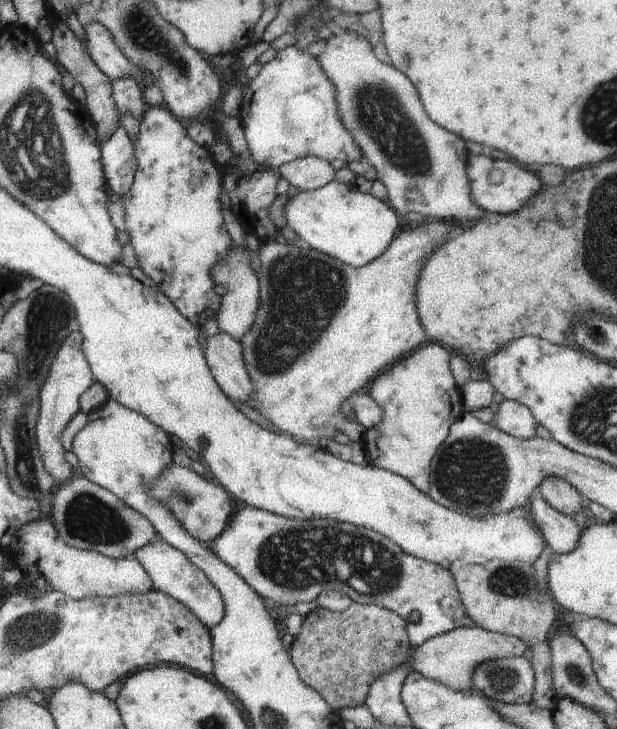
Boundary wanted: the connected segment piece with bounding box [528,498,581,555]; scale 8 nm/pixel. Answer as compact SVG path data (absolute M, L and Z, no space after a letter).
M543 498L530 499L528 507L536 527L554 553L567 555L578 546L581 530L573 517L558 512Z

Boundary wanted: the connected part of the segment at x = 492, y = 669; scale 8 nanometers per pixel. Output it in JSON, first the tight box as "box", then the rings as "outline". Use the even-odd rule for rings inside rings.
{"box":[474,657,535,705],"outline":[[[525,657],[486,661],[474,671],[474,688],[482,695],[511,705],[533,702],[535,672]]]}

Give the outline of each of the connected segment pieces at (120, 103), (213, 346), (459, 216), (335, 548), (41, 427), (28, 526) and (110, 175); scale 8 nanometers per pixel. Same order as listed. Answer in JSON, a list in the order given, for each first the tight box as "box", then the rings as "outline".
[{"box":[111,78,147,120],"outline":[[[133,78],[114,79],[111,81],[111,93],[121,116],[130,112],[134,118],[141,120],[147,105],[138,87],[138,80]]]},{"box":[205,332,255,404],"outline":[[[220,332],[207,339],[205,357],[220,390],[230,399],[246,404],[253,400],[255,384],[244,364],[241,344]]]},{"box":[315,30,486,227],"outline":[[[342,30],[339,33],[332,35],[328,40],[326,40],[324,51],[322,51],[322,53],[315,59],[318,66],[325,72],[328,80],[331,81],[335,88],[338,118],[341,120],[343,127],[347,128],[348,132],[351,132],[352,138],[355,140],[357,148],[360,149],[365,160],[370,162],[370,164],[376,168],[377,179],[381,180],[388,190],[388,205],[395,210],[398,217],[402,219],[406,218],[406,216],[410,214],[410,216],[426,218],[426,221],[446,220],[448,222],[456,222],[460,227],[465,227],[467,225],[466,222],[470,222],[470,220],[480,220],[480,218],[485,215],[486,211],[483,211],[477,204],[474,204],[470,198],[469,180],[466,172],[466,160],[464,160],[464,158],[460,158],[460,154],[458,154],[458,150],[456,150],[456,144],[464,144],[464,142],[458,138],[458,135],[455,135],[454,133],[450,134],[449,130],[442,128],[440,125],[437,125],[435,122],[430,120],[430,117],[424,110],[416,88],[414,88],[414,85],[410,80],[408,80],[408,77],[405,74],[402,74],[402,72],[397,68],[394,68],[394,65],[387,65],[384,64],[383,61],[378,60],[374,54],[371,44],[364,37],[361,37],[359,34],[352,31]]]},{"box":[211,504,476,648],"outline":[[[249,504],[244,507],[240,512],[234,514],[234,518],[228,521],[227,528],[222,531],[212,542],[211,551],[222,560],[234,571],[238,576],[241,576],[246,584],[250,585],[250,588],[254,589],[257,595],[266,598],[266,600],[272,600],[276,604],[282,604],[282,606],[288,606],[288,604],[296,603],[309,603],[315,601],[318,595],[324,590],[336,590],[348,595],[352,602],[360,603],[361,605],[376,605],[384,607],[392,612],[395,612],[398,616],[401,616],[406,623],[407,633],[409,641],[413,648],[419,647],[424,644],[429,638],[453,631],[460,627],[476,627],[474,621],[468,616],[462,604],[459,590],[457,589],[455,580],[451,575],[449,569],[444,569],[439,564],[428,562],[427,560],[409,555],[404,552],[395,542],[392,542],[389,538],[378,534],[370,529],[357,527],[350,523],[343,523],[332,519],[317,519],[308,518],[308,520],[296,520],[288,517],[278,516],[274,513],[263,511],[262,509],[255,509]]]},{"box":[35,332,94,484],"outline":[[[79,332],[69,334],[59,348],[54,362],[50,367],[47,379],[44,381],[41,390],[41,401],[39,406],[39,417],[35,436],[37,445],[42,457],[44,468],[51,474],[56,484],[64,484],[70,481],[77,470],[70,466],[64,457],[64,446],[60,437],[68,422],[78,414],[79,398],[88,390],[88,387],[94,382],[91,368],[87,365],[84,353],[82,352],[82,335]]]},{"box":[2,516,154,601],"outline":[[[48,516],[44,519],[36,519],[21,526],[11,538],[5,551],[2,551],[6,558],[11,561],[12,566],[18,567],[24,576],[32,582],[38,590],[45,593],[58,591],[71,599],[81,601],[88,597],[112,598],[118,595],[146,594],[154,590],[151,576],[144,570],[144,567],[132,556],[123,559],[113,559],[104,556],[96,551],[87,551],[68,546],[58,535],[54,522]]]},{"box":[101,127,137,197],"outline":[[[118,127],[118,130],[101,144],[101,161],[110,190],[119,197],[126,195],[132,186],[137,164],[134,145],[124,127]]]}]

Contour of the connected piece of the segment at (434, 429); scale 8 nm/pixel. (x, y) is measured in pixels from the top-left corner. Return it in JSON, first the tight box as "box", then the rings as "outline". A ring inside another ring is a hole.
{"box":[364,342,464,494],"outline":[[[435,342],[418,348],[407,358],[396,361],[370,381],[369,395],[380,405],[382,416],[374,427],[365,429],[364,450],[368,452],[371,463],[378,468],[400,475],[413,484],[420,492],[429,494],[429,470],[438,447],[448,438],[450,425],[464,413],[460,391],[451,373],[451,354],[445,347]]]}

